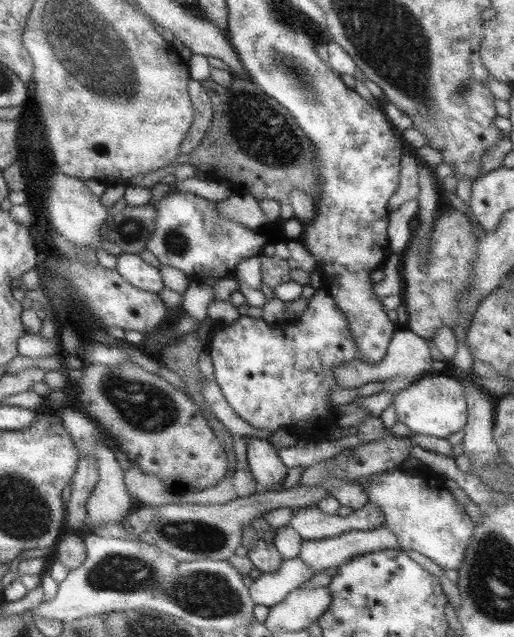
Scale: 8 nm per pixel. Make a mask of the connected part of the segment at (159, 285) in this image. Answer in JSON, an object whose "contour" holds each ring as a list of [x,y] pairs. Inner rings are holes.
{"contour":[[[123,253],[116,258],[115,269],[135,288],[158,294],[165,287],[159,269],[145,262],[139,255]]]}

